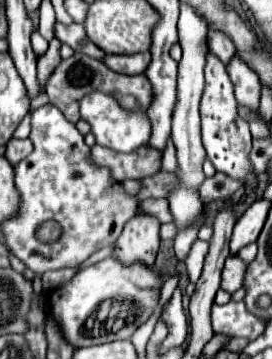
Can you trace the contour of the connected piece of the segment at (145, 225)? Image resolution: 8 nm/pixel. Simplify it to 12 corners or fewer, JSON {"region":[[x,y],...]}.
{"region":[[135,215],[113,245],[123,265],[155,265],[159,221]]}

